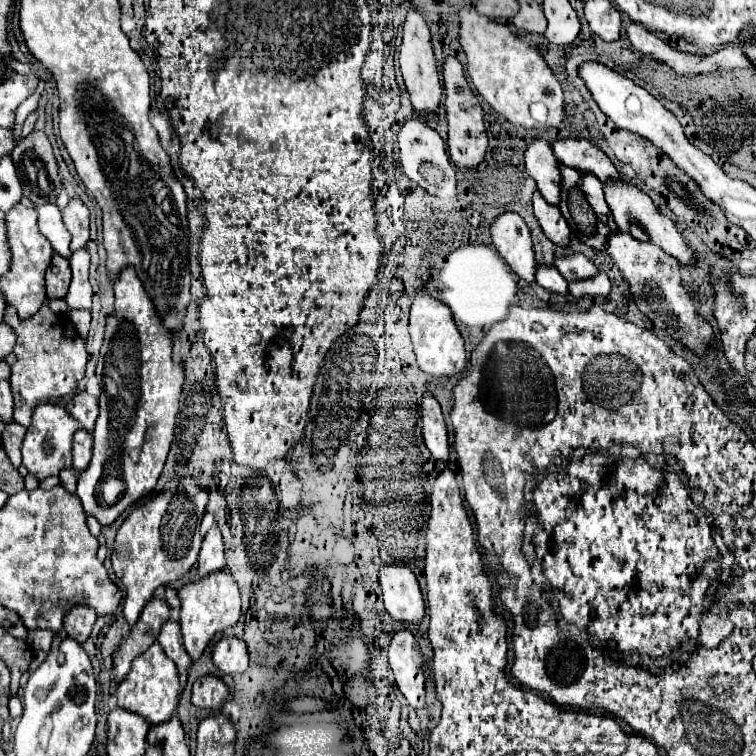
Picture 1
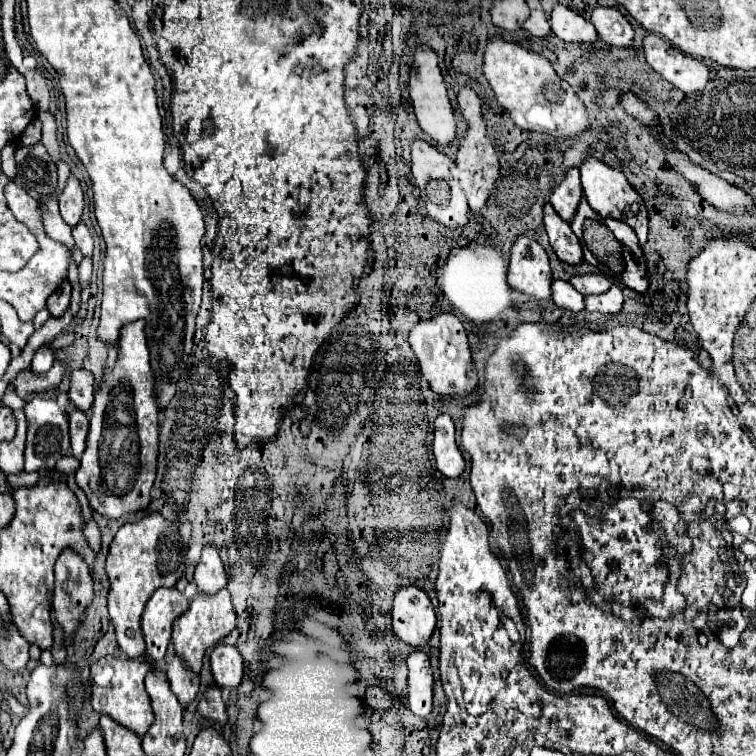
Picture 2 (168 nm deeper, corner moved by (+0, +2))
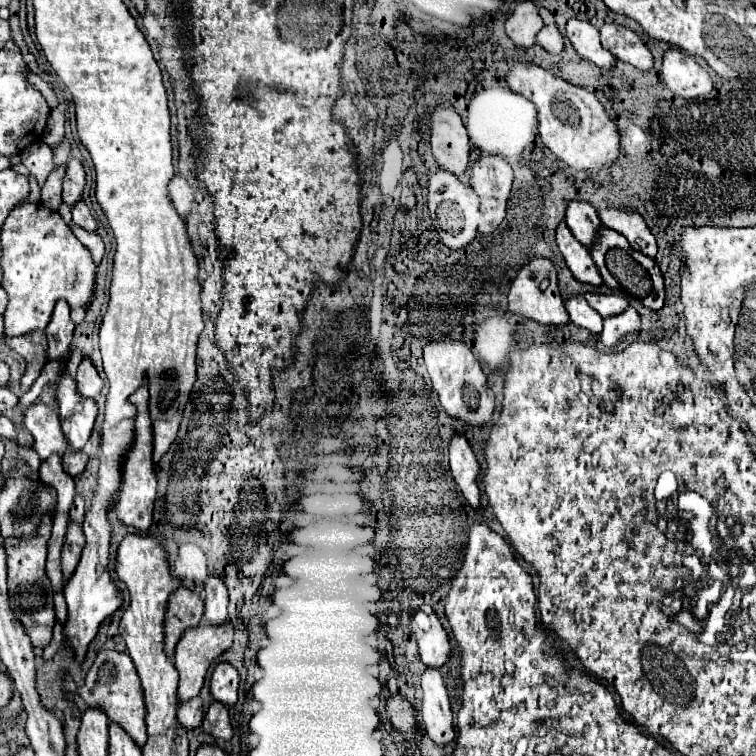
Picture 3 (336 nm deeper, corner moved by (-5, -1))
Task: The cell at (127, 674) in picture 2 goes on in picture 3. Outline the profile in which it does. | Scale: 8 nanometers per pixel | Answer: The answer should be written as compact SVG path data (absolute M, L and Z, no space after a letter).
M116 650L98 652L92 668L88 670L86 684L78 690L78 694L86 700L88 706L92 706L92 708L102 706L106 716L110 720L114 720L116 724L120 724L140 748L146 744L146 704L144 704L144 694L142 694L140 678L136 674L132 658L126 652L116 652Z

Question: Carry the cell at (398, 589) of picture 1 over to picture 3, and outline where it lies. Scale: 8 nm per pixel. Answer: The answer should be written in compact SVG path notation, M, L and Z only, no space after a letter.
M422 606L412 612L412 634L416 636L420 658L426 666L438 668L446 664L450 656L450 642L436 612L430 606Z

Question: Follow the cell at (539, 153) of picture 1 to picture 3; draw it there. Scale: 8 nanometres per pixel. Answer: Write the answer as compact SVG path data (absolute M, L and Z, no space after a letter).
M572 200L566 208L566 224L572 230L572 234L590 248L590 242L594 242L594 230L598 230L598 214L596 208L590 202Z

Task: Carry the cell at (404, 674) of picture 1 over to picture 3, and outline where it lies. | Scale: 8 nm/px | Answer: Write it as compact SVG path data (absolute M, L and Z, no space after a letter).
M426 668L422 674L422 724L426 734L440 746L454 740L454 726L452 726L452 710L446 686L442 676L436 668Z

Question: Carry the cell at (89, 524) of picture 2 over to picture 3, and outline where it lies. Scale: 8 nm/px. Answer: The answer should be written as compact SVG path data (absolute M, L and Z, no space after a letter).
M82 496L74 498L74 504L70 508L70 520L76 522L76 524L84 522L84 498Z

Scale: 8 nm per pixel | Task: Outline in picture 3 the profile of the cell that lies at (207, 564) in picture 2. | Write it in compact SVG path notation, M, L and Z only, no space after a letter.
M208 574L204 582L204 592L204 620L210 624L222 624L224 620L228 620L228 590L222 576Z

